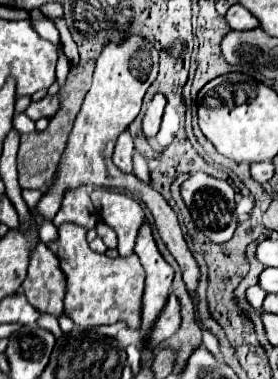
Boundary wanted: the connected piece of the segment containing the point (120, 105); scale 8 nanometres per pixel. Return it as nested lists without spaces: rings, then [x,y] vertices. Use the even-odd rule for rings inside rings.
[[[131,34],[131,36],[121,38],[121,42],[107,42],[103,46],[103,52],[97,58],[91,90],[87,92],[85,102],[81,106],[81,112],[73,124],[73,130],[71,130],[71,136],[67,142],[67,150],[61,158],[59,170],[53,178],[53,186],[47,194],[41,196],[41,202],[37,204],[37,214],[45,216],[45,218],[53,218],[61,206],[63,192],[67,188],[77,188],[81,184],[99,186],[99,188],[127,188],[127,190],[131,190],[131,194],[137,196],[151,210],[155,226],[157,226],[165,246],[169,248],[169,252],[173,254],[173,258],[177,260],[177,264],[183,272],[183,282],[185,282],[187,292],[193,300],[195,316],[197,316],[197,304],[199,304],[197,288],[199,288],[201,272],[199,272],[199,266],[197,266],[191,250],[187,248],[181,226],[177,222],[177,214],[171,210],[171,206],[165,202],[165,198],[157,190],[153,190],[149,184],[143,184],[133,174],[123,174],[111,162],[115,140],[137,118],[137,114],[141,110],[143,96],[145,96],[147,88],[151,86],[151,82],[157,78],[157,70],[159,70],[159,52],[143,36]],[[131,60],[139,60],[139,74],[131,66]]]

